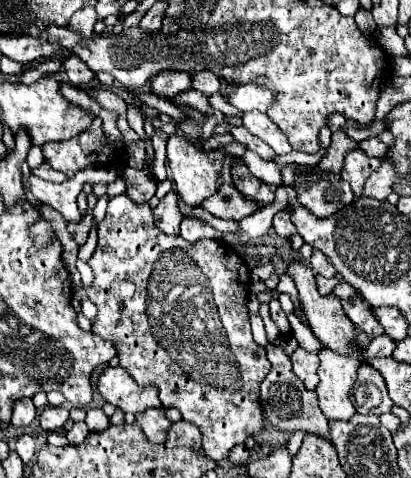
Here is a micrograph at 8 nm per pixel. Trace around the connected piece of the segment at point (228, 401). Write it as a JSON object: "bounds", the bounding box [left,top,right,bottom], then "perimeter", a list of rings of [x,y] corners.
{"bounds":[74,193,270,461],"perimeter":[[[122,193],[122,195],[116,195],[108,201],[106,217],[98,223],[98,247],[96,247],[94,255],[88,259],[88,265],[94,271],[94,283],[90,287],[84,287],[80,283],[76,287],[74,299],[88,297],[90,301],[96,303],[98,315],[92,323],[92,331],[114,343],[118,359],[120,359],[120,367],[124,367],[140,387],[144,387],[144,389],[146,387],[158,387],[158,397],[160,397],[162,405],[164,407],[176,407],[182,413],[184,421],[188,421],[200,429],[202,449],[204,449],[206,457],[210,457],[214,461],[222,461],[234,445],[246,443],[248,437],[258,437],[264,431],[264,415],[262,415],[262,407],[260,407],[258,389],[260,389],[260,383],[264,381],[270,365],[266,359],[266,349],[260,347],[252,339],[250,321],[248,321],[248,307],[246,307],[248,295],[250,295],[250,269],[234,247],[228,247],[224,241],[218,241],[218,239],[200,239],[196,243],[188,243],[186,239],[182,239],[182,235],[166,235],[160,229],[156,229],[148,203],[138,205],[138,203],[130,201],[130,197],[126,193]]]}

